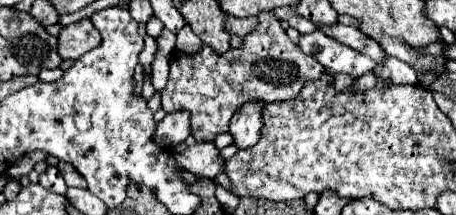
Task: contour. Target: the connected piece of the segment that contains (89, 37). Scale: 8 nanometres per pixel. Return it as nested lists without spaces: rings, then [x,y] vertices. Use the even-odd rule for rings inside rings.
[[[89,19],[71,23],[59,33],[59,55],[63,59],[79,59],[97,45],[101,45],[101,35]]]

